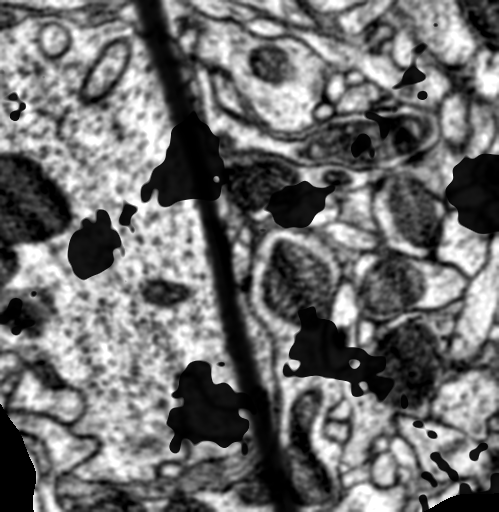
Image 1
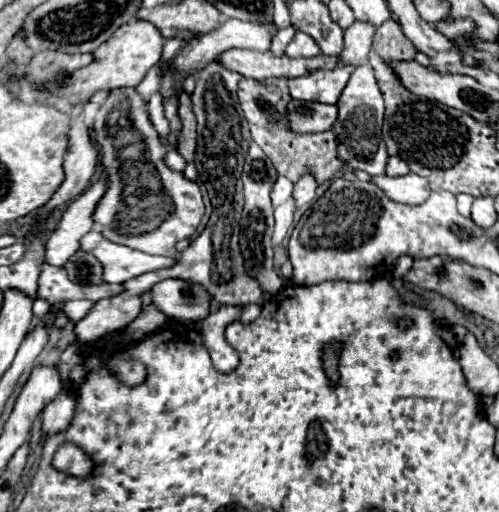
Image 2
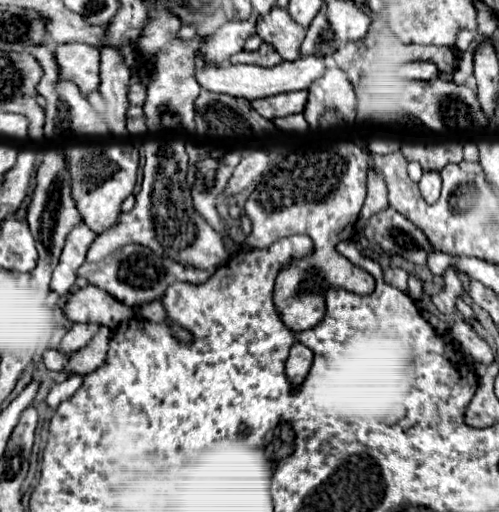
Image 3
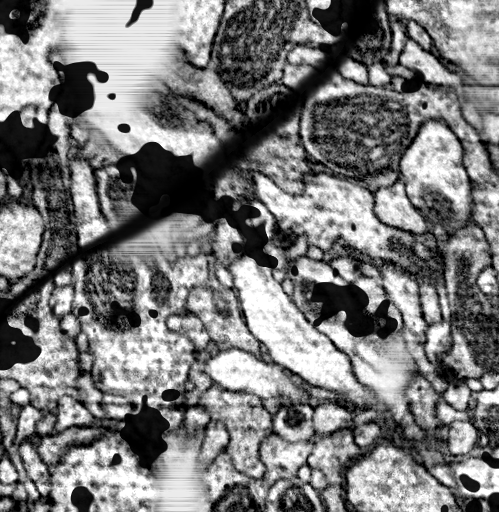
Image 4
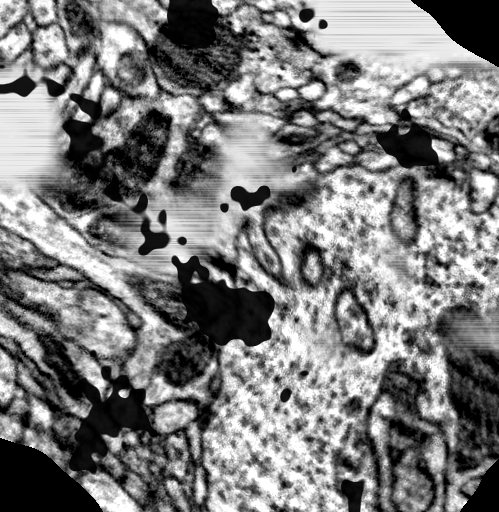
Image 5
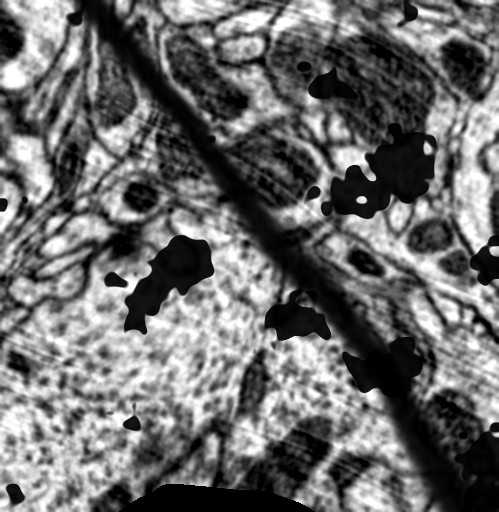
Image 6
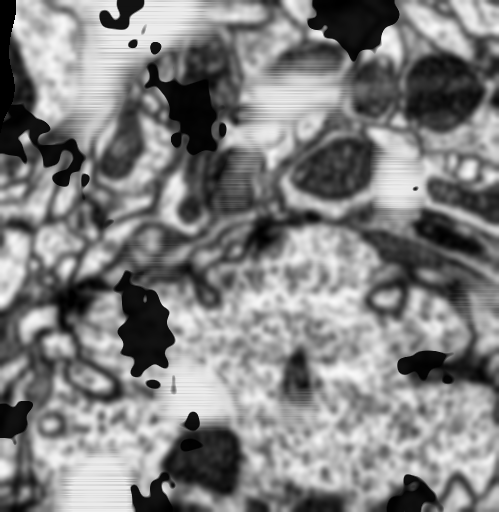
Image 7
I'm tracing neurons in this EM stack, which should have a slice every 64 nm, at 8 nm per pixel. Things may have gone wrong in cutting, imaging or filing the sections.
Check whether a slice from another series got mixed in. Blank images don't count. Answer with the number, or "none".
4

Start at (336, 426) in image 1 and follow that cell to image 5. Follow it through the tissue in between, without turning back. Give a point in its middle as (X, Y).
(313, 90)

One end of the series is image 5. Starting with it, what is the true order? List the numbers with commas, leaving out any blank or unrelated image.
5, 3, 6, 2, 7, 1

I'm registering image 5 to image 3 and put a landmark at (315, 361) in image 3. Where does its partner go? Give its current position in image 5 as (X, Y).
(355, 296)

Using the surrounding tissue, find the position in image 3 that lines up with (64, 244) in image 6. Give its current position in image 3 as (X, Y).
(76, 313)

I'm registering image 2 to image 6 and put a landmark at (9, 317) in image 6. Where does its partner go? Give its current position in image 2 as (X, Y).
(64, 403)

